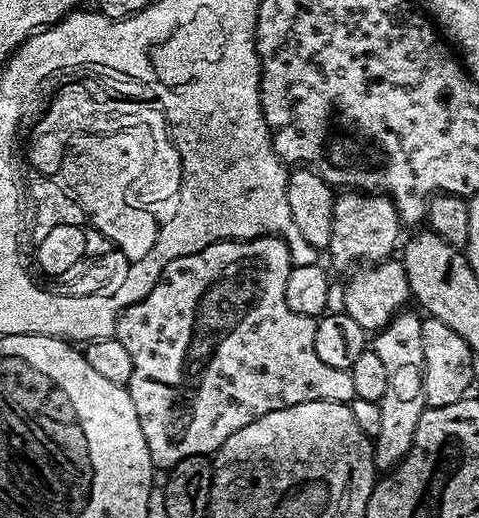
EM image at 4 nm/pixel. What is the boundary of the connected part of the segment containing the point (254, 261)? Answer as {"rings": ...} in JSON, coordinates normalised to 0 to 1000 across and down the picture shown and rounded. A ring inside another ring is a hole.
{"rings":[[[551,456],[547,459],[511,459],[505,463],[476,463],[447,467],[420,486],[403,486],[395,494],[370,494],[336,525],[319,548],[319,556],[294,579],[261,595],[251,606],[240,627],[238,651],[269,678],[278,695],[278,726],[265,736],[265,755],[273,759],[278,788],[286,788],[286,811],[294,811],[294,834],[303,834],[303,857],[311,865],[317,902],[355,909],[378,888],[395,880],[428,876],[447,878],[470,857],[486,834],[503,834],[511,819],[528,819],[545,803],[562,795],[578,795],[587,788],[603,788],[612,780],[639,776],[720,776],[731,780],[743,768],[737,757],[737,726],[733,716],[712,710],[687,710],[687,703],[670,697],[662,687],[658,662],[660,616],[628,610],[628,602],[612,602],[603,587],[595,587],[595,548],[603,541],[610,517],[608,488],[599,469],[580,456]]]}

